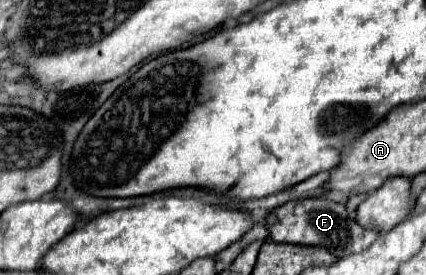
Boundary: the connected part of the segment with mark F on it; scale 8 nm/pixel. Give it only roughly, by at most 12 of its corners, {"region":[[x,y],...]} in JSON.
{"region":[[308,197],[266,217],[276,243],[322,245],[336,257],[378,237],[342,203]]}

